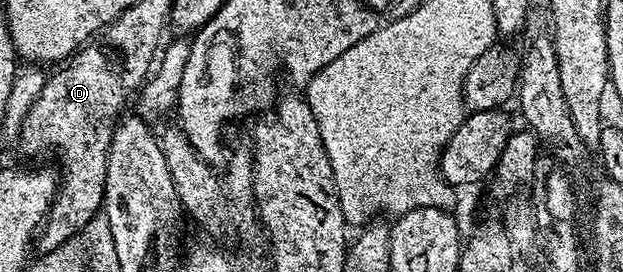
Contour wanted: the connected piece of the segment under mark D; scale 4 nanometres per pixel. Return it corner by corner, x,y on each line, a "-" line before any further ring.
94,44
79,49
65,65
55,69
58,71
54,75
51,73
47,77
36,104
32,104
22,125
20,143
24,153
42,154
45,150
55,150
62,161
58,195
46,213
44,229
36,238
37,249
40,248
42,254
60,248
79,234
103,209
110,142
116,119
127,109
122,103
122,86
118,86
118,78
106,74
109,63
108,54
97,50

